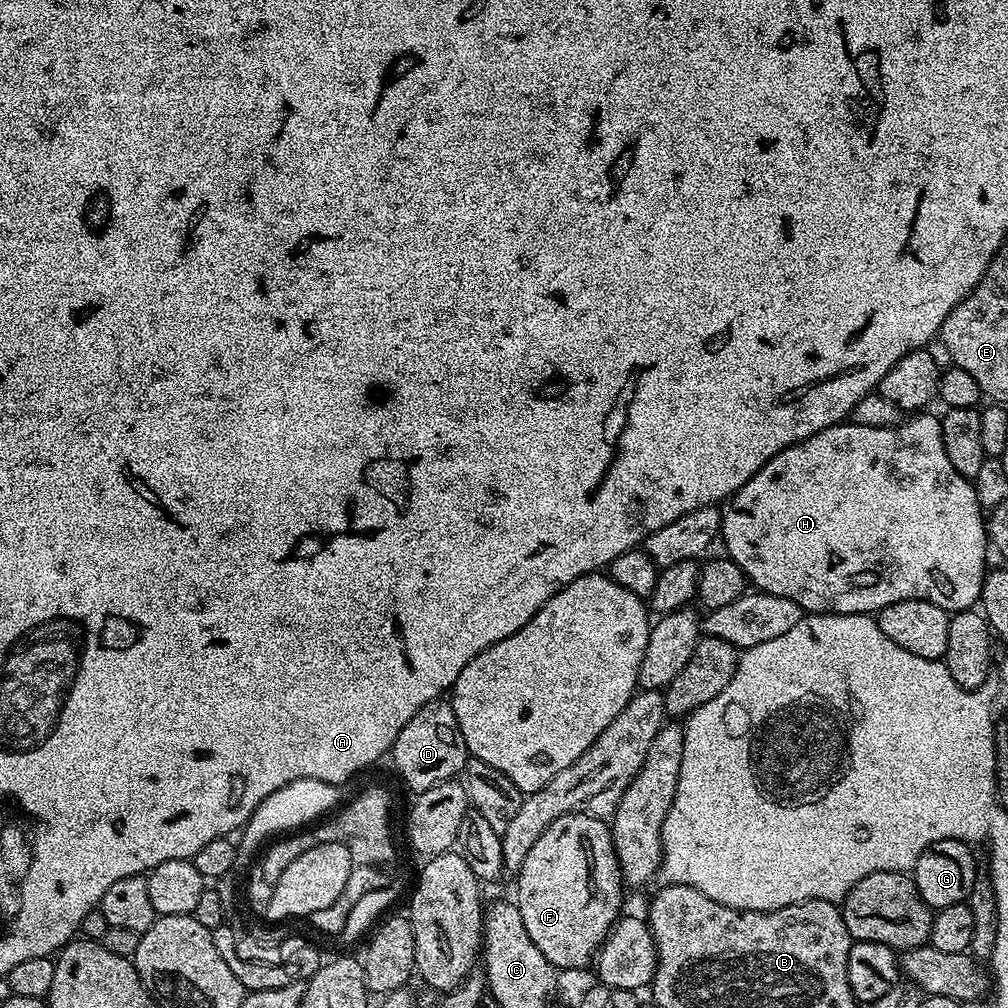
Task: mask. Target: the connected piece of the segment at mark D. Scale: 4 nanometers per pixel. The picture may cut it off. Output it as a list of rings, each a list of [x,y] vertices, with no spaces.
[[[444,698],[426,702],[426,706],[422,706],[422,710],[418,710],[414,718],[402,726],[390,749],[391,756],[396,763],[397,774],[404,779],[405,786],[412,794],[430,790],[443,780],[459,777],[470,759],[470,753],[462,738],[458,718],[454,718],[451,703]]]

